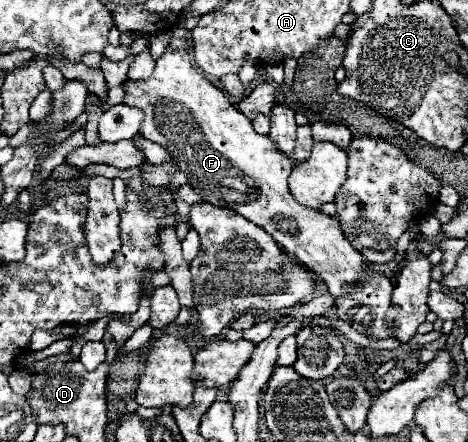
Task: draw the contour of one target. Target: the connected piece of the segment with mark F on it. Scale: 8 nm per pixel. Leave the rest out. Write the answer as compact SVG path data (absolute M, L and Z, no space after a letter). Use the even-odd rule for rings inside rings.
M166 50L156 60L156 68L150 78L126 80L122 88L124 88L126 106L134 106L144 112L140 132L168 150L168 154L174 158L178 168L188 176L188 182L196 194L200 194L206 202L214 206L236 210L246 220L264 228L288 254L296 256L306 268L310 268L320 280L324 280L328 290L334 296L338 296L336 298L338 318L346 320L358 332L370 334L374 338L392 336L392 328L384 320L386 310L390 308L390 296L394 290L390 278L380 274L368 276L362 254L354 250L352 244L342 236L338 218L326 216L320 210L306 208L300 202L296 202L286 182L294 166L294 160L288 156L282 156L282 152L274 148L274 142L268 136L254 132L252 122L228 100L228 96L204 78L204 74L196 68L188 50ZM362 278L368 278L368 282L360 284L358 280Z

